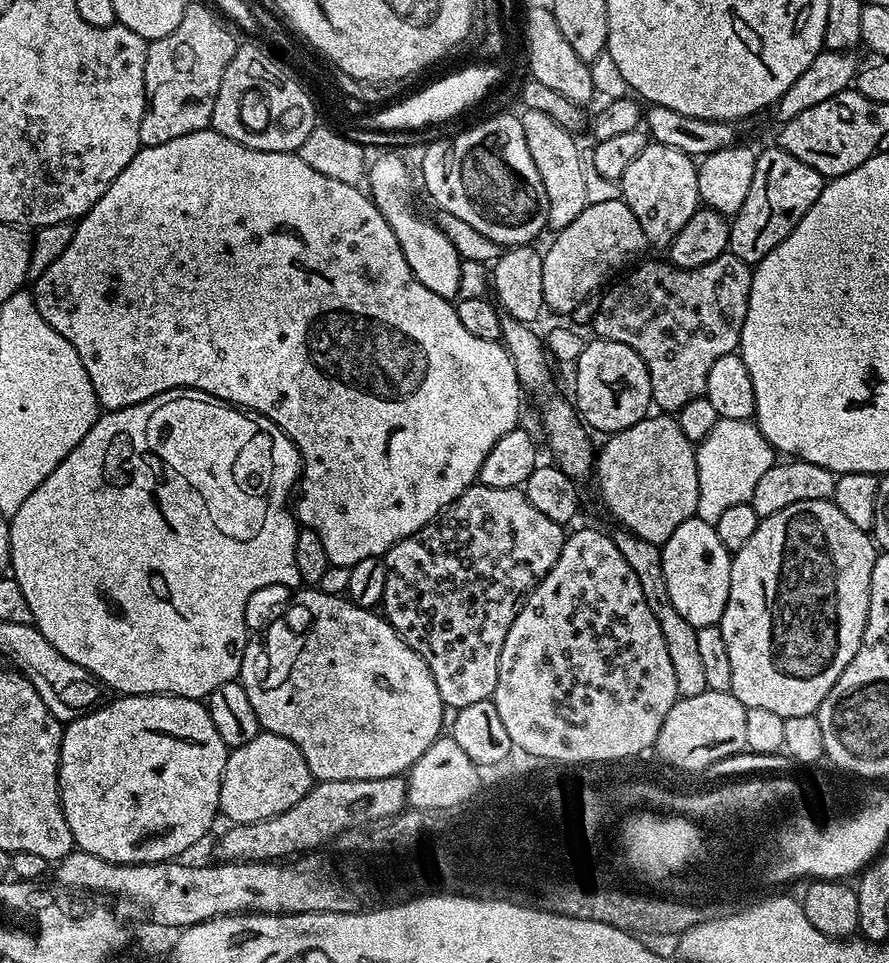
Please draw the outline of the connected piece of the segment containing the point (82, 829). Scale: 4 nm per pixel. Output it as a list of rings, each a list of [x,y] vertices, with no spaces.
[[[121,696],[108,705],[97,706],[76,720],[67,721],[60,747],[60,805],[70,826],[72,843],[86,854],[94,854],[115,864],[162,864],[175,861],[188,852],[212,828],[220,812],[220,783],[226,770],[229,747],[222,742],[214,722],[210,722],[207,707],[201,701],[181,696]]]

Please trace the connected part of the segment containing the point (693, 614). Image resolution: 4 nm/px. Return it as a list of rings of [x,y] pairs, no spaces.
[[[696,515],[682,522],[674,534],[663,544],[660,549],[662,554],[662,574],[666,574],[666,590],[670,590],[670,602],[674,602],[674,610],[686,618],[695,628],[705,628],[711,624],[719,624],[722,614],[726,610],[726,602],[730,598],[730,566],[733,553],[722,546],[718,539],[715,524],[707,524]]]

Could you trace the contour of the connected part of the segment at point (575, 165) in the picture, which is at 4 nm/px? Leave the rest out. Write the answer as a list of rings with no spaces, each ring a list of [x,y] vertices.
[[[527,110],[520,116],[522,134],[526,134],[526,146],[530,146],[530,158],[534,158],[534,166],[538,166],[538,174],[542,174],[542,186],[546,190],[548,203],[548,228],[559,230],[570,226],[578,214],[588,207],[584,176],[581,175],[579,150],[581,145],[577,137],[568,132],[549,112]]]

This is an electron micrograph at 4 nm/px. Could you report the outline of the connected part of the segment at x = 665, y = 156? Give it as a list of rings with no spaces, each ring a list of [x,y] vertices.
[[[650,142],[642,154],[630,162],[626,174],[622,174],[618,182],[620,195],[624,204],[634,210],[634,218],[638,218],[638,226],[642,226],[642,234],[649,245],[657,244],[660,250],[667,249],[678,230],[682,230],[701,207],[697,167],[697,161],[682,154],[682,150]]]

